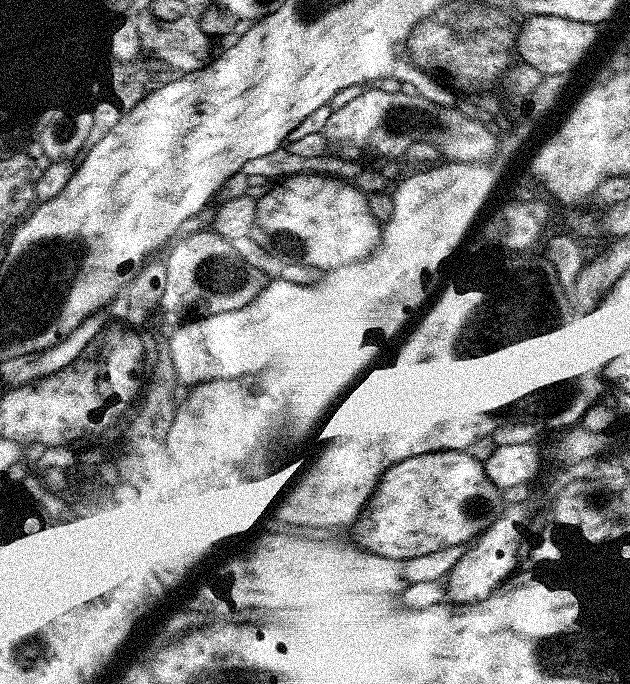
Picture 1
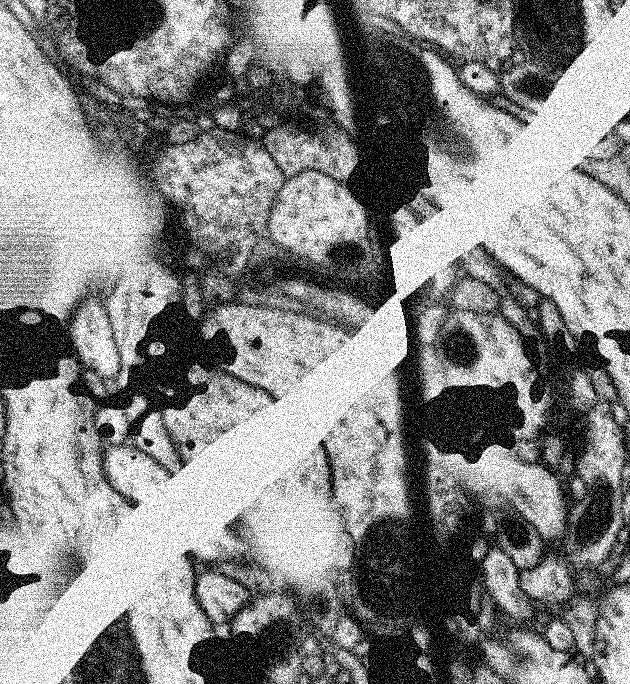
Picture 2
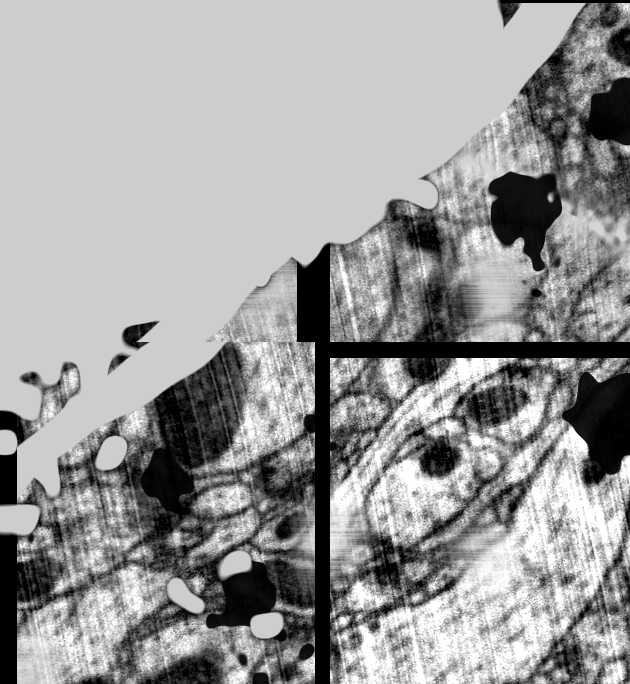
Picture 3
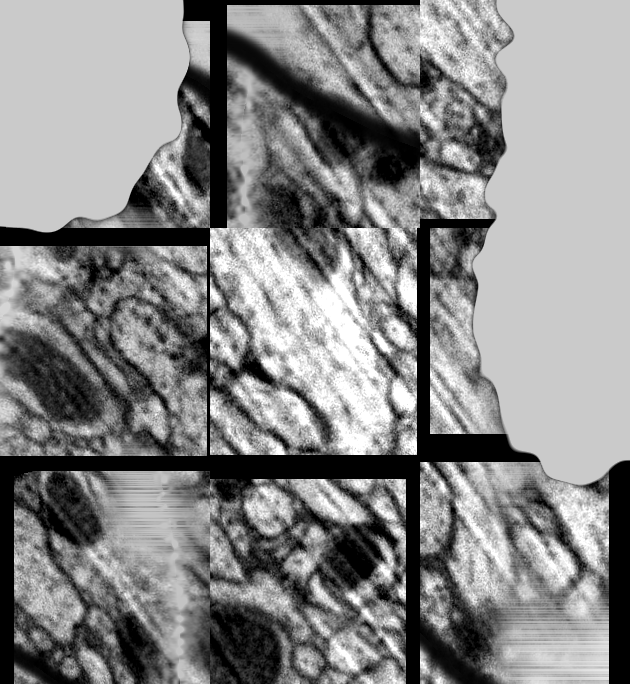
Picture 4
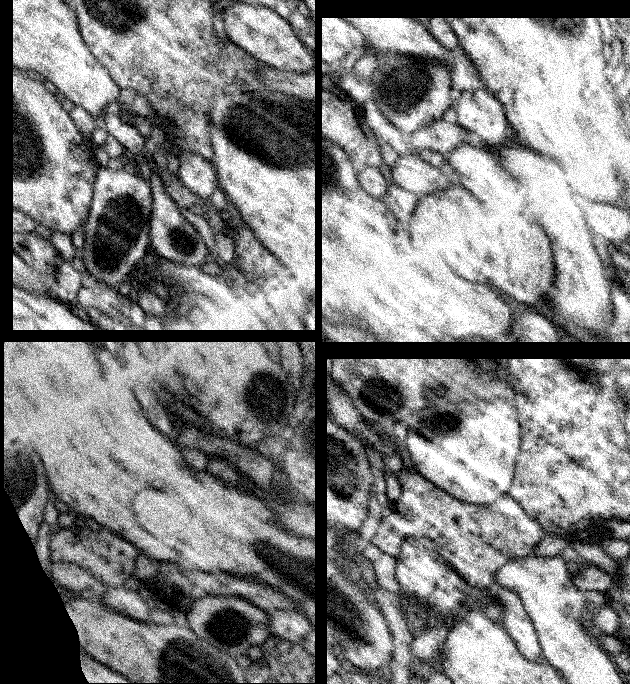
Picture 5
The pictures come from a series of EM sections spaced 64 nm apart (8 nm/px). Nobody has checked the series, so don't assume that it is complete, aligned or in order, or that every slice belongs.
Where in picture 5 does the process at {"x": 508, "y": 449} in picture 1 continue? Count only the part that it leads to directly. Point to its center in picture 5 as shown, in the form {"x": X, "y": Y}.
{"x": 411, "y": 173}

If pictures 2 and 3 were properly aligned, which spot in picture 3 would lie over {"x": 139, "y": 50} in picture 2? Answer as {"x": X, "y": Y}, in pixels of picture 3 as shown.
{"x": 609, "y": 63}

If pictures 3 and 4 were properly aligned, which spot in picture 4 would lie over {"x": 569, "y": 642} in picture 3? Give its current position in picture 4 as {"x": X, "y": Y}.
{"x": 436, "y": 77}

